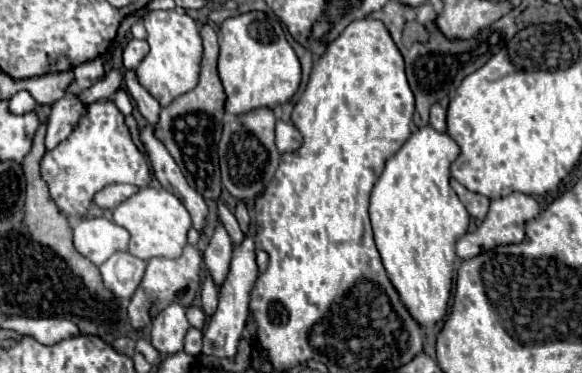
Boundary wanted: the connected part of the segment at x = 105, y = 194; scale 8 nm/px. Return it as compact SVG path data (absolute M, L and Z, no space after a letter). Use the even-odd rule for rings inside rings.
M108 185L96 195L96 205L112 209L118 203L126 201L130 195L134 195L134 191L138 191L138 187L134 185Z

